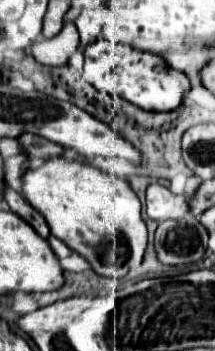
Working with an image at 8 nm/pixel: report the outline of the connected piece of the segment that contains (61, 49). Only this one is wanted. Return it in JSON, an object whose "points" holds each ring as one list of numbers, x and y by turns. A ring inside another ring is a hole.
{"points":[[73,21,65,23,63,31,53,39,41,39,31,47,35,61,47,67,65,67,79,47,79,31]]}

